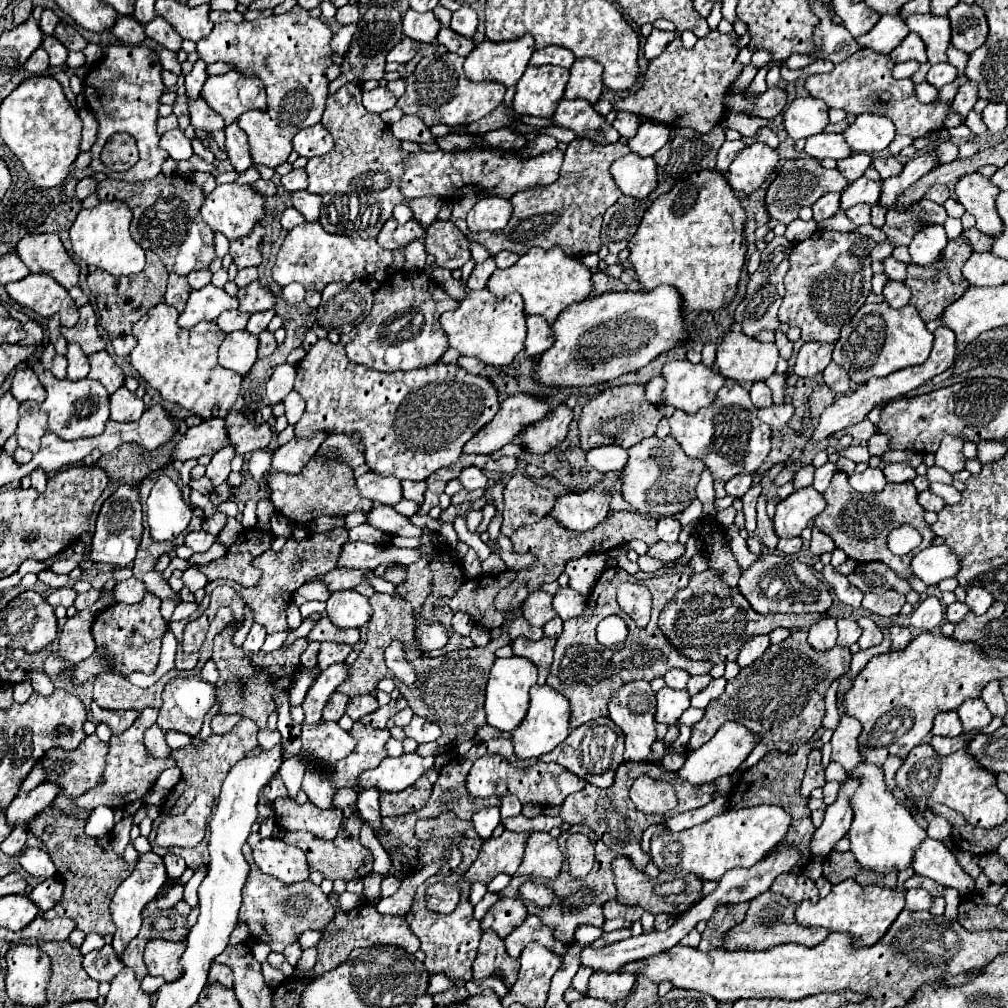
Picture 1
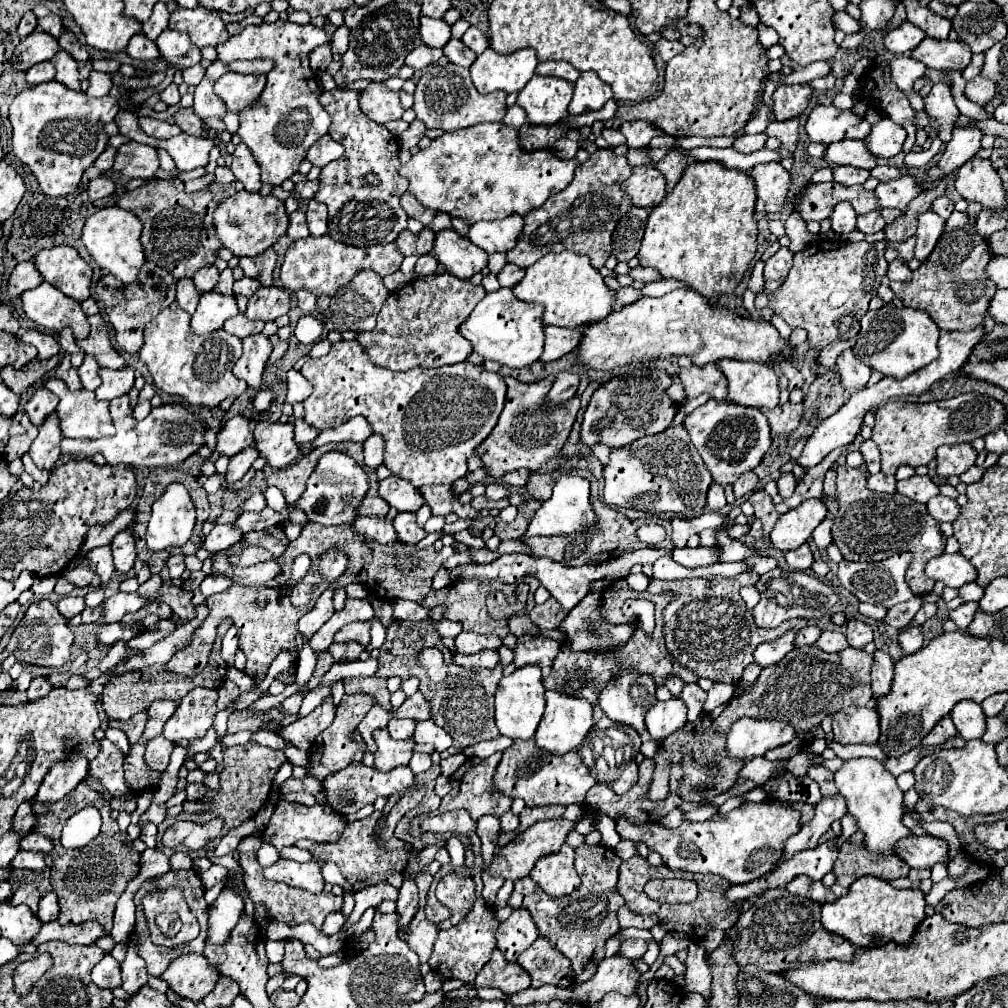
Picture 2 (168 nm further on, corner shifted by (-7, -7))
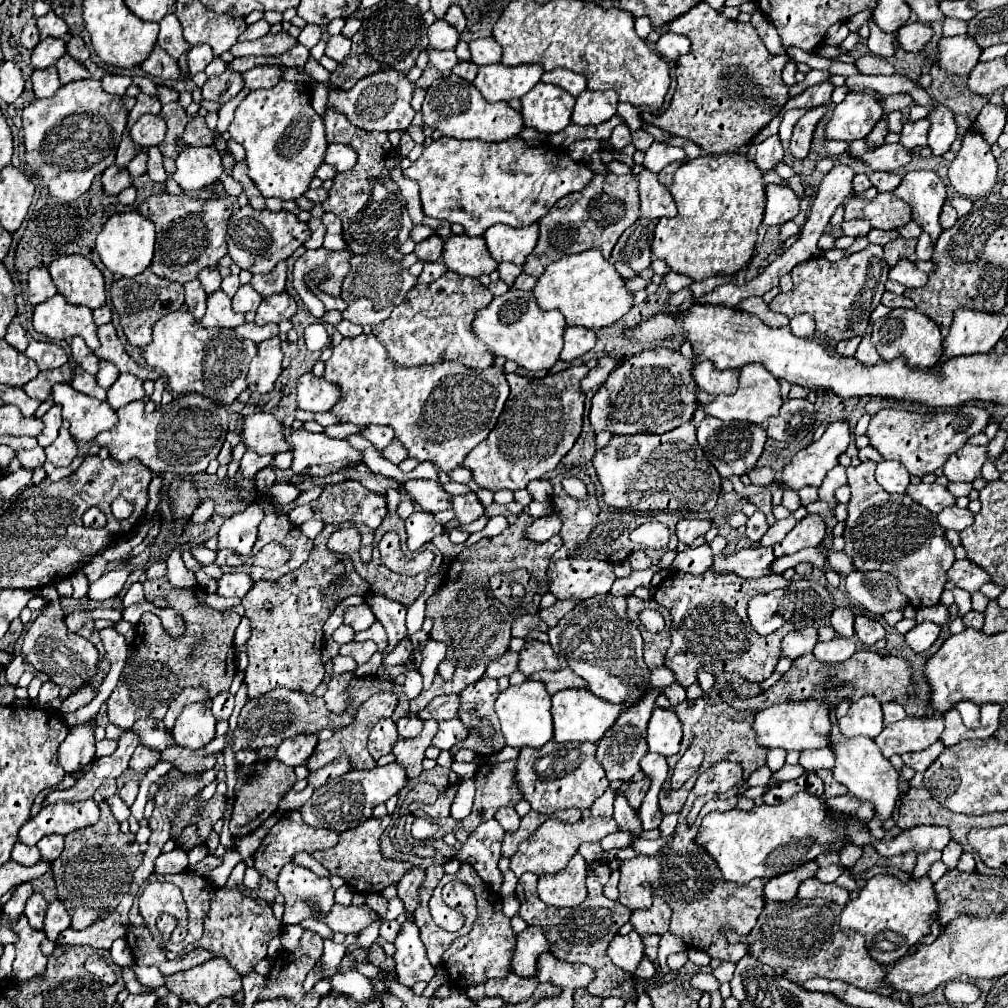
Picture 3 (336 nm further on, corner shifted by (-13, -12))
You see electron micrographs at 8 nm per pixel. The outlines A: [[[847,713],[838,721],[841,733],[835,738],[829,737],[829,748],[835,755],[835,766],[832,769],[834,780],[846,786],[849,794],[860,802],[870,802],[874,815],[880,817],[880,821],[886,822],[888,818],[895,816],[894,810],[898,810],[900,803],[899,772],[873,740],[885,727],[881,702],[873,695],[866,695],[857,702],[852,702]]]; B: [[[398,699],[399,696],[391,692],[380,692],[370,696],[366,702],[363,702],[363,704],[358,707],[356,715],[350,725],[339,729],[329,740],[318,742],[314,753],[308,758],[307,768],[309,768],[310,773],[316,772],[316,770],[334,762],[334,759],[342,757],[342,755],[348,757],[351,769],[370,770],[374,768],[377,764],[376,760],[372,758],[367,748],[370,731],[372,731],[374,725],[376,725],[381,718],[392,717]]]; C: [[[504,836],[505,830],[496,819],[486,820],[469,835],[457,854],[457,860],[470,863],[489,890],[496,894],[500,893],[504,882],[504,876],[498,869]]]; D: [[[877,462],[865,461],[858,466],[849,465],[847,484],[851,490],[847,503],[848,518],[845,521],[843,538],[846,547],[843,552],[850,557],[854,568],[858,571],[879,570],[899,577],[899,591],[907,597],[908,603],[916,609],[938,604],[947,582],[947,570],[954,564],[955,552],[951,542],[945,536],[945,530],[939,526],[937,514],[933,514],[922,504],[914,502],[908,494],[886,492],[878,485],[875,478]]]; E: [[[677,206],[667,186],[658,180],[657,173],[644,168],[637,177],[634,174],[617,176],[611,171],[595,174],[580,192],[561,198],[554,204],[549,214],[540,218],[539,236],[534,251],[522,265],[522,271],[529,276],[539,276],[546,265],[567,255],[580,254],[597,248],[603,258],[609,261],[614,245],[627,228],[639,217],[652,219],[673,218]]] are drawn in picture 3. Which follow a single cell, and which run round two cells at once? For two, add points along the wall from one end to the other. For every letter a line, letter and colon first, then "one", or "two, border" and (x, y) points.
A: two, border (841, 732), (846, 737), (865, 735), (872, 739)
B: one
C: one
D: one
E: two, border (637, 176), (639, 214), (641, 216)

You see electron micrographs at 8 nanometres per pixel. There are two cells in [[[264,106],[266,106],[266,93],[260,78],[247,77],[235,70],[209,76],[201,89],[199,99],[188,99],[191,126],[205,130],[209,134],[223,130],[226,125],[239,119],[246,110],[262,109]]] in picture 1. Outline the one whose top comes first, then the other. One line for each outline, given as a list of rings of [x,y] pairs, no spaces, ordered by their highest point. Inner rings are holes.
[[[235,70],[209,76],[200,98],[223,117],[225,125],[235,122],[246,110],[266,106],[265,87],[260,78],[247,77]]]
[[[200,97],[196,100],[188,99],[188,110],[190,112],[190,124],[196,129],[200,128],[213,134],[216,130],[223,130],[226,126],[223,117],[211,110],[204,99]]]

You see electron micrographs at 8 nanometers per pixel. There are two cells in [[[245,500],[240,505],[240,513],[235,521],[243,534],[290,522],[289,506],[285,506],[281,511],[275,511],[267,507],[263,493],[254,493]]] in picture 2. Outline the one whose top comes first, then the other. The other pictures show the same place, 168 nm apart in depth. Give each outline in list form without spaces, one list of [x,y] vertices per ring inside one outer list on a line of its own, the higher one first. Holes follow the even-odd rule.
[[[254,493],[250,495],[247,499],[245,499],[241,505],[240,505],[240,513],[245,512],[260,512],[262,509],[265,509],[267,507],[267,501],[263,493]]]
[[[285,506],[281,511],[275,511],[270,507],[265,507],[260,512],[245,512],[239,514],[235,524],[245,534],[249,531],[260,531],[281,523],[289,523],[289,514],[289,506]]]

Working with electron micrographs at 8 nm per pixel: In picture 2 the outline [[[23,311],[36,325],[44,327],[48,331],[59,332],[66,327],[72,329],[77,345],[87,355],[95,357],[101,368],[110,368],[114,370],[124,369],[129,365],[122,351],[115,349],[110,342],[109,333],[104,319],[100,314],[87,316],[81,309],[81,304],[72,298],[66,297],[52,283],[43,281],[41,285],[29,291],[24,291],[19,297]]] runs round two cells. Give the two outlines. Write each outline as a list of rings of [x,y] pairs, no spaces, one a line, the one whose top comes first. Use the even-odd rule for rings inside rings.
[[[43,281],[38,287],[24,291],[19,299],[24,313],[36,325],[56,332],[68,327],[77,340],[90,336],[91,325],[81,304],[66,297],[52,283]]]
[[[101,315],[88,316],[88,321],[91,325],[90,336],[87,339],[77,340],[77,345],[82,351],[95,357],[101,368],[121,370],[128,366],[129,361],[124,353],[112,346],[107,326]]]

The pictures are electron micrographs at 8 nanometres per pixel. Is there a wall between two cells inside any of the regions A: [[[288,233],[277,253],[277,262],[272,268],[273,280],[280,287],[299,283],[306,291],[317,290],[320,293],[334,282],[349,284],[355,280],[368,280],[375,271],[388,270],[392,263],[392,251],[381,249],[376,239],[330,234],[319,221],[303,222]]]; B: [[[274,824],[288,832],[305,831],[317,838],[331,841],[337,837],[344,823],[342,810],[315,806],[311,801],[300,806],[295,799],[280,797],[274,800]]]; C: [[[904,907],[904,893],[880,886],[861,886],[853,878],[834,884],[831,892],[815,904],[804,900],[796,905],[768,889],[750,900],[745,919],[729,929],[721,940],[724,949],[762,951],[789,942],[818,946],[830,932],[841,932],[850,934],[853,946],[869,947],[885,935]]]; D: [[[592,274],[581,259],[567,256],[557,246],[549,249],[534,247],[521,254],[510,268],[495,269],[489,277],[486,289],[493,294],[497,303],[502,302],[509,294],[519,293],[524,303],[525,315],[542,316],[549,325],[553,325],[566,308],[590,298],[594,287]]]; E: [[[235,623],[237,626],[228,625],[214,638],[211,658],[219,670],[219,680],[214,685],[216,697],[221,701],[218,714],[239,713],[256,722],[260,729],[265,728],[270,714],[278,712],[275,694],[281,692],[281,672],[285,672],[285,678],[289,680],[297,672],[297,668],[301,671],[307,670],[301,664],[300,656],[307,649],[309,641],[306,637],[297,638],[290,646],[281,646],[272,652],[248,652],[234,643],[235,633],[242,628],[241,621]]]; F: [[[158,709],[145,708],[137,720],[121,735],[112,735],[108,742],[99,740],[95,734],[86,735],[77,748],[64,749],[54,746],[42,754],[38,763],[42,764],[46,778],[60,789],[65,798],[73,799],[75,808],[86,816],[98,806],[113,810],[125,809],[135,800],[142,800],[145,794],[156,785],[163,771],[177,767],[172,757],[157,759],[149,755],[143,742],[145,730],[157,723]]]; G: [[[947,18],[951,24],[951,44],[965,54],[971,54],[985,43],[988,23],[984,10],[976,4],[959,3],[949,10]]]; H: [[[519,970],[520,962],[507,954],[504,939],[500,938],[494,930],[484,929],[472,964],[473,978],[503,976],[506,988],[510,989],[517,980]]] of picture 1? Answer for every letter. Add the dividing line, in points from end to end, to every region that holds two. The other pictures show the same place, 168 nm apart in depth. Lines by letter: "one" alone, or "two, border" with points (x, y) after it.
A: one
B: one
C: two, border (796, 905), (793, 917), (799, 923), (807, 926), (824, 927), (829, 932)
D: one
E: one
F: two, border (107, 742), (108, 749), (105, 757), (105, 767), (100, 780), (83, 793), (71, 798)
G: one
H: one

